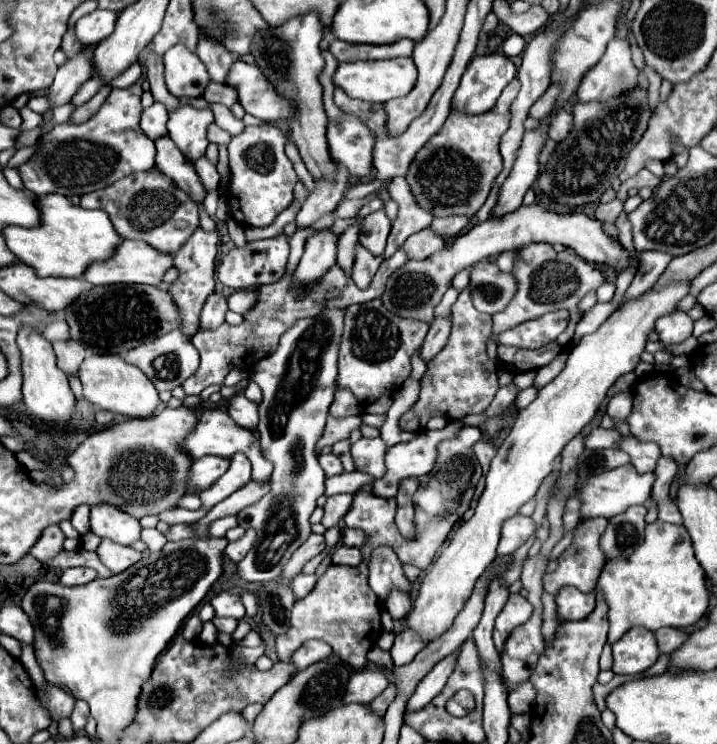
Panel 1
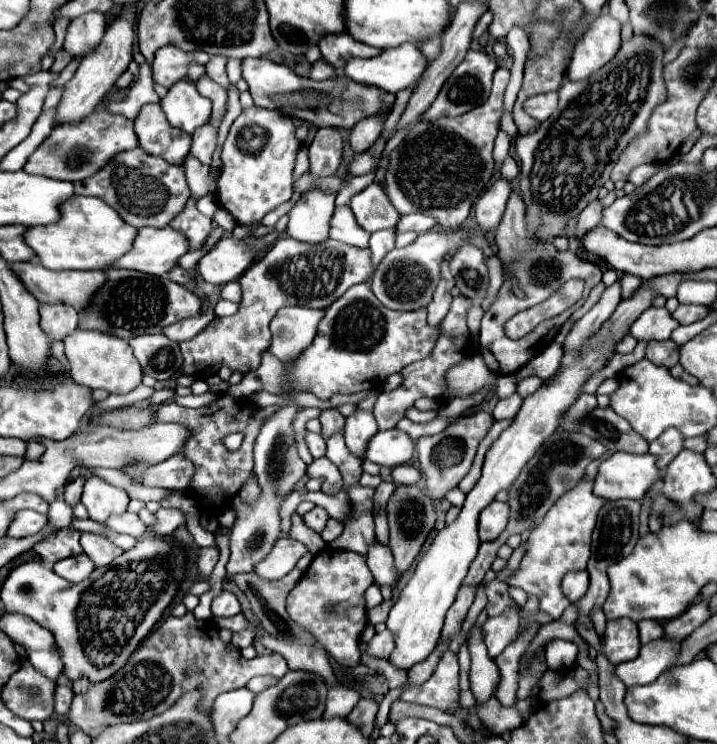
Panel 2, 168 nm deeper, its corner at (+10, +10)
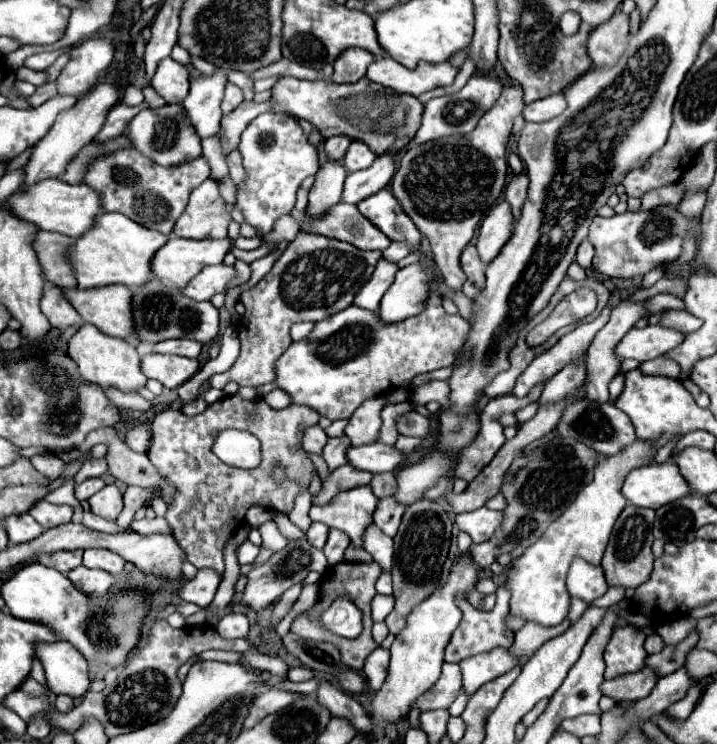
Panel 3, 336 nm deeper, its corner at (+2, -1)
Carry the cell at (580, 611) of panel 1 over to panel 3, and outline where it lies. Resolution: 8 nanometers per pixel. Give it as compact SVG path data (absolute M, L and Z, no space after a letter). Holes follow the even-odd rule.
M573 560L567 576L567 590L571 596L577 596L591 604L607 592L605 574L601 566L589 564L585 560Z

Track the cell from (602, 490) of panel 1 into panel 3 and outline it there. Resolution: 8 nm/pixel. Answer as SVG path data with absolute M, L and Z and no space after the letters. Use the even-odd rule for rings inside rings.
M675 462L651 464L631 470L623 484L623 496L629 500L629 504L653 510L689 494L689 484L681 476Z

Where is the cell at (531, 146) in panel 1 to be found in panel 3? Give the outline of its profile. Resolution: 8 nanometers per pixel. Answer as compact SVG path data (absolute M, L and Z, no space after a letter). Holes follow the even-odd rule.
M505 202L495 204L491 212L485 216L477 238L477 252L481 262L489 264L499 254L499 250L509 240L511 230L513 230L513 214L509 204Z

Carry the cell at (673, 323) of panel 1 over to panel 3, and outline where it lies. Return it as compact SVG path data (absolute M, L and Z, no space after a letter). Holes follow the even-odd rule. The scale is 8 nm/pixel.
M645 326L641 330L631 328L615 346L615 354L623 360L633 358L637 362L645 362L667 354L681 342L683 342L683 334L671 328L663 328L663 326Z

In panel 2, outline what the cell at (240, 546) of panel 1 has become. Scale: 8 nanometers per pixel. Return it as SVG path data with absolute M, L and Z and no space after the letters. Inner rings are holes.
M205 547L205 549L201 549L199 559L197 559L199 573L203 577L209 577L211 571L213 571L213 567L215 567L215 563L217 563L217 559L219 559L219 549L217 547Z

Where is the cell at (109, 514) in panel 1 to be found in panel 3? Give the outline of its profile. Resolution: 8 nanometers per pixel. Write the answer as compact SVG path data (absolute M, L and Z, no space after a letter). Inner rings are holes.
M115 484L111 486L105 486L101 488L99 492L95 492L91 498L89 498L89 506L91 510L101 516L101 518L107 518L107 520L115 520L123 508L123 500L121 500L121 492Z

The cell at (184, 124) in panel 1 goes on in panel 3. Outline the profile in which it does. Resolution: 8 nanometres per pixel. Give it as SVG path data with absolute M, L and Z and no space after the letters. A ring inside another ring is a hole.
M217 68L211 76L191 78L191 92L183 100L183 108L201 138L215 136L221 126L221 100L227 86L227 72Z

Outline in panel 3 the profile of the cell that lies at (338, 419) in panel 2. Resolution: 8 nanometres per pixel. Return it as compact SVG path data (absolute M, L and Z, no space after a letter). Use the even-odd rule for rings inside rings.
M347 436L331 438L331 440L325 444L325 448L323 448L321 456L323 456L323 460L325 460L325 464L327 464L329 472L337 470L341 464L345 464L345 462L347 462L347 458L345 458L345 450L347 450L347 446L349 446L349 444L351 444L351 442L349 442L349 438L347 438Z

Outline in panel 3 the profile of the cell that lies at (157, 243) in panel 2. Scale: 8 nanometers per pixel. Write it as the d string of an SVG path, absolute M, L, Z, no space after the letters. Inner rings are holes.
M169 236L169 242L153 256L153 274L185 288L205 266L221 264L231 250L231 240L187 240Z

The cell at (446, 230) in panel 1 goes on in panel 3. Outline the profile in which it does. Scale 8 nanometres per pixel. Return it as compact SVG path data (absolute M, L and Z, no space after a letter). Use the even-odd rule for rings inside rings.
M391 242L391 246L383 250L383 258L387 258L389 262L399 262L407 254L409 254L409 246L405 242Z

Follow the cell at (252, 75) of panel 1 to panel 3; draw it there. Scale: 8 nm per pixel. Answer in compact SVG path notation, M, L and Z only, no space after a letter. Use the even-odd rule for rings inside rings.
M281 78L273 86L273 112L285 112L295 118L305 118L311 122L325 138L329 136L347 136L351 140L361 140L381 156L381 152L399 152L415 136L423 104L409 94L393 92L379 84L373 84L369 78L361 78L355 84L335 84L327 80L299 80L299 78Z

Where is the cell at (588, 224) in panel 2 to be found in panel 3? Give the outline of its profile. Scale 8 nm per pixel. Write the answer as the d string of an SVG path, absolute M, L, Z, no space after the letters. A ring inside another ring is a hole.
M585 240L579 248L577 248L577 258L575 258L575 262L581 266L581 268L591 268L591 260L593 260L593 254L595 254L595 250L593 250L593 246L591 246L591 242L589 240Z

